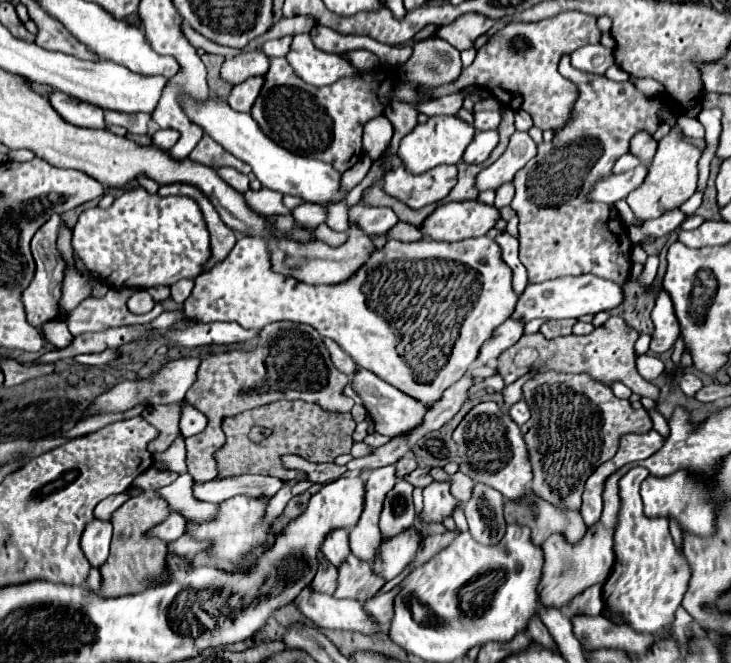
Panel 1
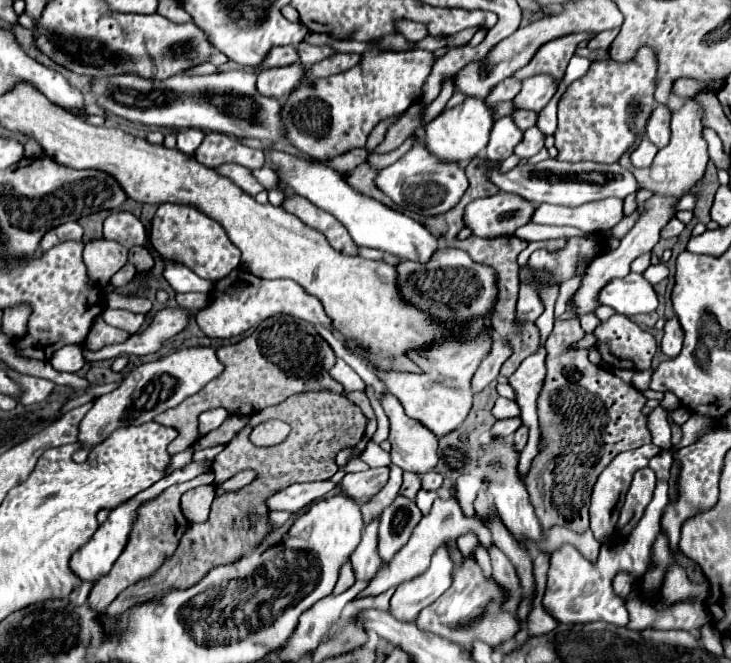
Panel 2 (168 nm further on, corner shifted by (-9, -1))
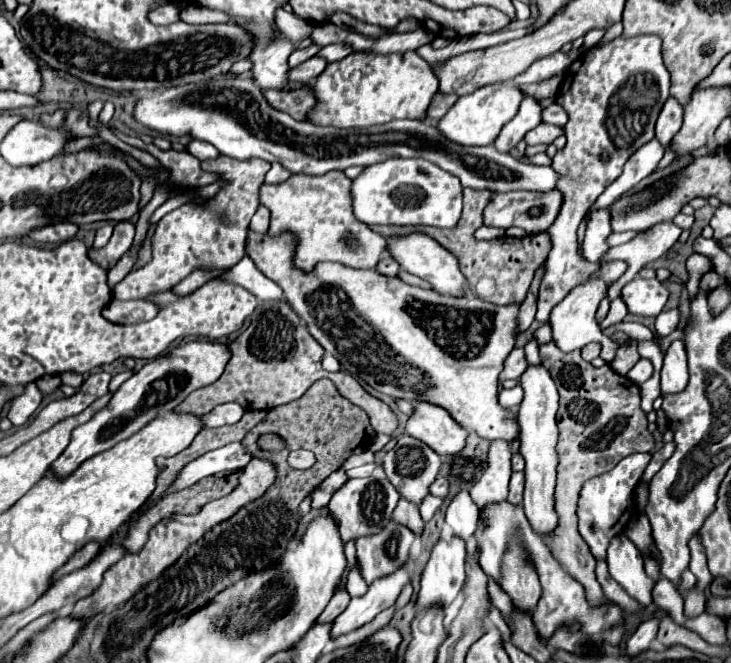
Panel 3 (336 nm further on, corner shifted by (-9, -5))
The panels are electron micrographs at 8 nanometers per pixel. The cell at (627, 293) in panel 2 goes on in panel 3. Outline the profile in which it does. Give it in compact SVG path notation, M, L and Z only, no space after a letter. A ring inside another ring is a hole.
M635 277L633 281L629 281L623 287L621 295L623 301L627 303L629 313L651 315L651 317L657 317L669 299L669 291L663 287L661 281L643 277Z

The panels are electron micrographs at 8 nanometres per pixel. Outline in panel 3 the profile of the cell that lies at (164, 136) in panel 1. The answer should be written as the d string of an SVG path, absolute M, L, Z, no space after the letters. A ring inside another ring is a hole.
M191 141L189 145L187 145L187 151L191 153L191 155L195 155L197 159L215 159L215 157L219 157L221 153L213 147L213 145L207 145L207 141Z

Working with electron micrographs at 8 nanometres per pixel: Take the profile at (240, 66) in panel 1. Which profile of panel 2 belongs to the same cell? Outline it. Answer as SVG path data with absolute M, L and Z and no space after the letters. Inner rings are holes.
M273 47L265 59L261 61L259 69L273 69L273 67L287 67L287 65L293 65L297 63L297 51L295 47Z

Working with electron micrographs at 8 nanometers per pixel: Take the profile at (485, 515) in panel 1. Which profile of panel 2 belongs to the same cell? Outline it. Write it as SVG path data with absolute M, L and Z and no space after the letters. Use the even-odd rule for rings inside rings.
M491 545L489 557L491 557L491 563L493 563L493 577L499 579L501 585L505 585L509 595L517 593L519 591L519 579L517 579L517 573L515 573L515 567L505 557L505 553L497 545Z

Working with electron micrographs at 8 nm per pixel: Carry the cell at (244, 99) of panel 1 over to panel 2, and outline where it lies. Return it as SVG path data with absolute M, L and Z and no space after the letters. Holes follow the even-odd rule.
M295 63L295 65L289 65L289 67L279 67L279 69L259 71L257 73L257 91L263 97L283 99L299 83L301 75L303 75L301 63Z

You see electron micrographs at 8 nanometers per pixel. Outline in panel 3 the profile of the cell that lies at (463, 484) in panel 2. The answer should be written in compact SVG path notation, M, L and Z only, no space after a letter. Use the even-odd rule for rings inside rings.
M459 493L447 507L447 523L455 535L469 541L477 529L479 509L473 505L469 493Z

